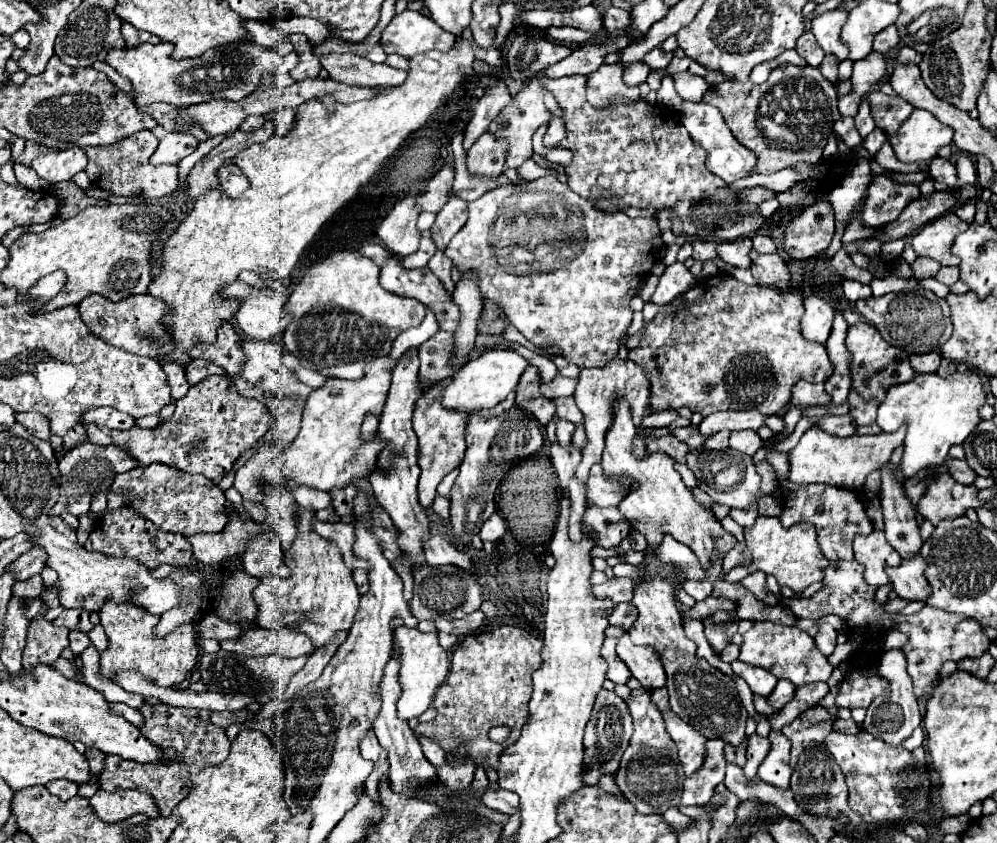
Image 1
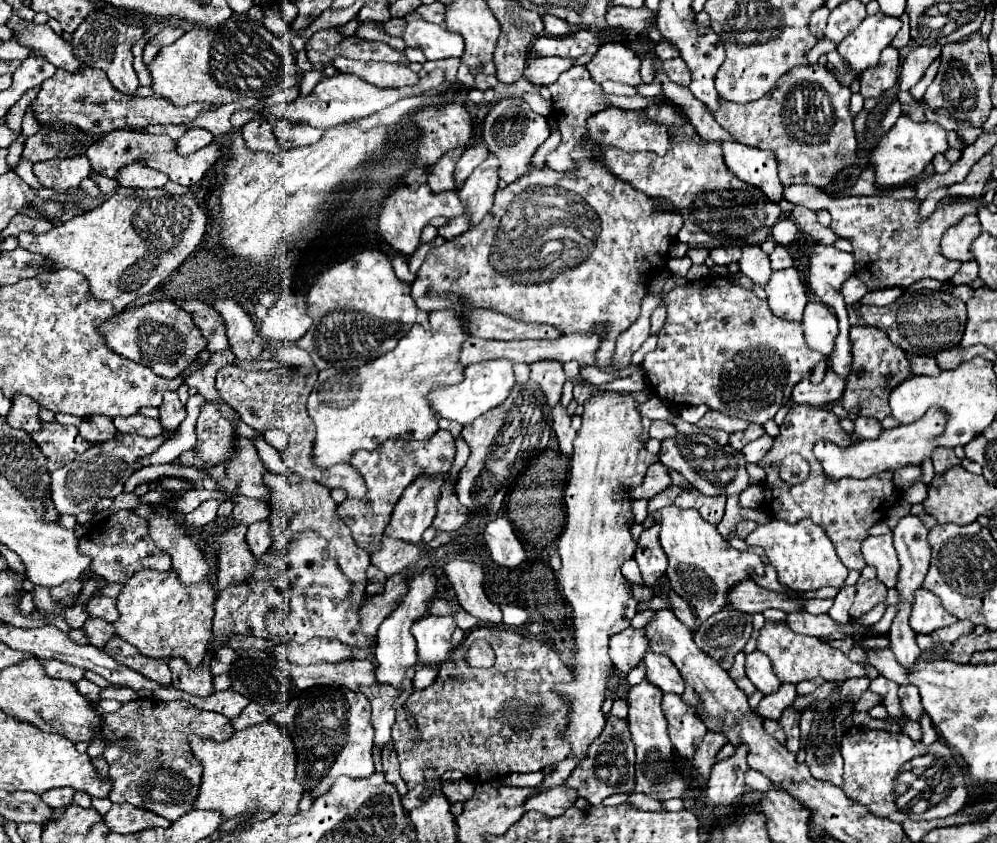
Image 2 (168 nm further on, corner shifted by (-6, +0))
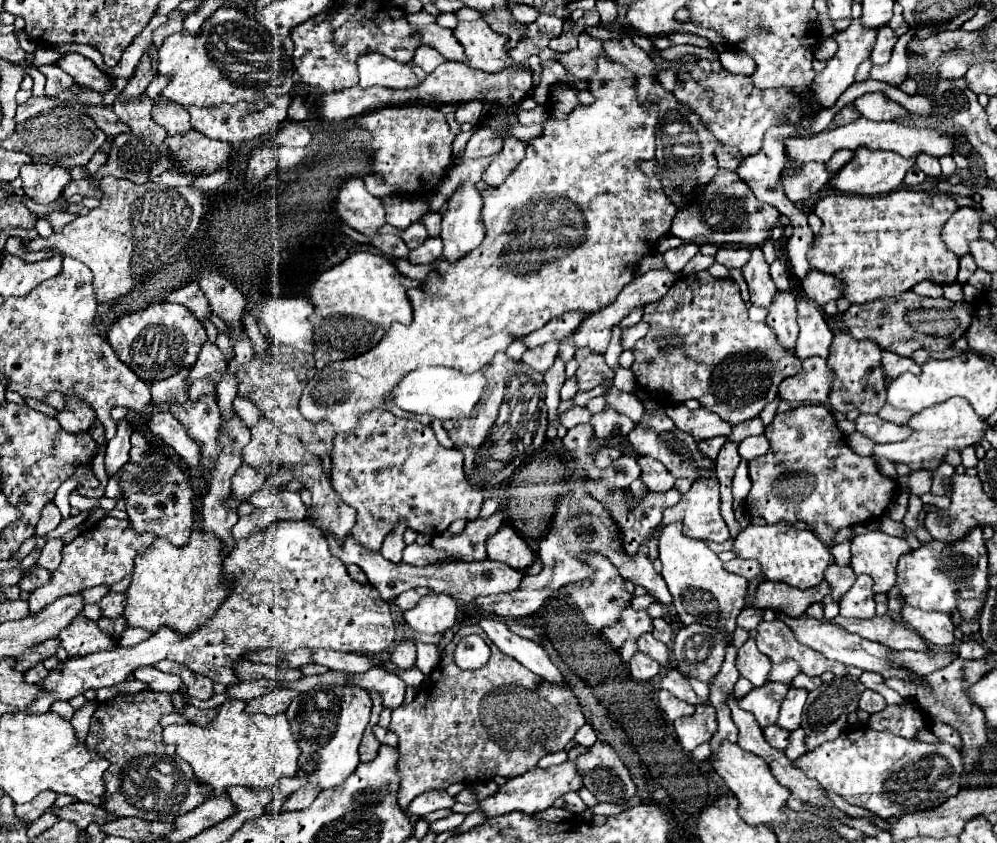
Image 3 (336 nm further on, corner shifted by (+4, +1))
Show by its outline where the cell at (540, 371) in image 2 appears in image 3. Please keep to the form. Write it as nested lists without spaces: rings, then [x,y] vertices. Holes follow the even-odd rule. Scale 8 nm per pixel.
[[[549,342],[545,346],[537,346],[533,350],[525,350],[521,362],[525,362],[527,366],[531,366],[531,368],[535,368],[539,372],[545,372],[553,364],[557,352],[559,352],[559,342]]]

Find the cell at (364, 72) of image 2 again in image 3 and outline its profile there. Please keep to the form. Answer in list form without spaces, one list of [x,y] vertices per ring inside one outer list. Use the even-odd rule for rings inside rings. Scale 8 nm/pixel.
[[[365,54],[357,60],[359,66],[359,86],[385,86],[385,88],[413,88],[417,86],[417,76],[409,64],[395,62],[383,54]]]

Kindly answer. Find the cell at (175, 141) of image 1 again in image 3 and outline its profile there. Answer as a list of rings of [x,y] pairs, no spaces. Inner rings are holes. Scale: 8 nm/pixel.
[[[157,96],[153,100],[153,120],[157,124],[161,124],[169,136],[173,134],[183,134],[187,130],[191,130],[191,122],[189,122],[189,112],[181,106],[181,104],[173,104],[167,102],[165,98]]]

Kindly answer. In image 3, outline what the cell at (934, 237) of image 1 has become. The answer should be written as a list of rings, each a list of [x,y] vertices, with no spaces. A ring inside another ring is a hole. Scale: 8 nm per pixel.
[[[959,208],[949,222],[943,226],[943,240],[947,244],[947,248],[957,254],[957,256],[965,256],[969,254],[969,242],[979,240],[979,230],[981,230],[981,214],[971,208]]]

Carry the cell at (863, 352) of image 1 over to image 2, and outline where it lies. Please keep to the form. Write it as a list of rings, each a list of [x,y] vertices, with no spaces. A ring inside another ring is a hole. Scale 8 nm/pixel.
[[[869,325],[851,327],[849,337],[851,337],[851,343],[853,343],[853,349],[851,349],[853,365],[851,365],[851,375],[847,379],[847,387],[845,387],[841,405],[851,415],[883,419],[883,417],[891,415],[891,409],[889,409],[889,403],[887,403],[891,391],[901,381],[911,377],[911,365],[907,363],[907,353],[903,349],[895,347],[887,339],[885,331],[879,331],[879,329],[869,327]]]

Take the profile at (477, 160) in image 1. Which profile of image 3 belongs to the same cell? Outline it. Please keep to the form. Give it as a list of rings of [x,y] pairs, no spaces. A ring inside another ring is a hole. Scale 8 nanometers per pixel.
[[[465,182],[449,198],[449,210],[443,216],[443,258],[447,262],[457,262],[467,252],[477,248],[485,238],[485,228],[479,222],[481,216],[481,194],[475,184]]]

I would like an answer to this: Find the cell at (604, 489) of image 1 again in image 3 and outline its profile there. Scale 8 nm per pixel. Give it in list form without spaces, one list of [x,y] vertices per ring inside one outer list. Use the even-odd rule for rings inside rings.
[[[641,456],[637,462],[643,470],[641,480],[647,484],[649,492],[667,492],[675,486],[675,478],[659,460],[649,458],[649,456]]]

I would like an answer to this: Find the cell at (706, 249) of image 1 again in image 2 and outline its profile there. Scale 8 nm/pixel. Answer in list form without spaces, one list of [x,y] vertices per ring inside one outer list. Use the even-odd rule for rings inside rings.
[[[715,247],[709,251],[709,257],[717,263],[717,265],[727,265],[731,261],[737,261],[741,255],[741,249],[739,247]]]

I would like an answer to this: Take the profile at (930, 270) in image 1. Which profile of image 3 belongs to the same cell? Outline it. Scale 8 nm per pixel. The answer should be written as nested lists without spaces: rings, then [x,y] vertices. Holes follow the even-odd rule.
[[[901,188],[885,196],[829,194],[813,208],[813,212],[823,222],[823,228],[819,234],[815,234],[813,246],[809,250],[809,264],[839,278],[845,284],[843,298],[847,298],[851,304],[865,304],[883,296],[899,296],[923,280],[935,284],[953,284],[957,282],[959,256],[947,250],[945,242],[941,240],[941,228],[955,210],[957,204],[947,194],[929,194],[921,190]]]

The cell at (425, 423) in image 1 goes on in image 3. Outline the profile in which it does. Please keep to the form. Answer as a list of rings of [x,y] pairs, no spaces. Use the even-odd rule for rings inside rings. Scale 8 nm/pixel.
[[[401,522],[393,532],[387,534],[387,538],[383,540],[383,546],[381,546],[381,556],[385,556],[389,562],[397,562],[401,564],[401,554],[403,554],[403,548],[405,548],[405,542],[403,542],[403,532],[405,532],[405,522]]]

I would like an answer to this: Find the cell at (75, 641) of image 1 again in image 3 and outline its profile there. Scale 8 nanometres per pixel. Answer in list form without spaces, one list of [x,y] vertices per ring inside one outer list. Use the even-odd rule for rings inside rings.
[[[119,616],[119,618],[101,618],[99,620],[99,628],[105,632],[105,634],[109,634],[111,638],[119,638],[121,636],[121,632],[127,628],[125,626],[125,620]]]

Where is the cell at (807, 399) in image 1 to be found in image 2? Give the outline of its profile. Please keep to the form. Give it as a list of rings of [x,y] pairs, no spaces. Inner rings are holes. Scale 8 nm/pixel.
[[[827,371],[825,379],[819,385],[813,385],[811,381],[803,379],[795,385],[793,397],[795,403],[805,403],[805,405],[813,405],[813,407],[825,407],[829,403],[835,403],[841,399],[845,389],[845,381],[839,379],[839,375],[835,375],[833,371]]]

